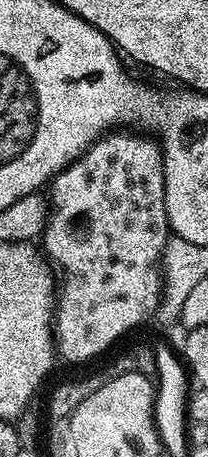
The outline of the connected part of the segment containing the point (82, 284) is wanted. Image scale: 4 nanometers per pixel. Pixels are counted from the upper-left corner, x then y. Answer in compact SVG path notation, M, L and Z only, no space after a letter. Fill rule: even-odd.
M108 132L103 135L102 138L99 138L92 144L92 146L87 147L86 150L83 151L83 155L78 158L77 161L71 162L68 166L65 167L61 173L56 174L54 178L51 179L49 183L49 191L51 190L51 194L49 193L49 213L47 215L47 224L43 227L43 233L41 235L41 243L43 242L43 246L41 245L41 250L44 255L54 265L57 267L58 273L61 275L63 273L63 278L67 283L60 285L57 290L57 301L55 303L55 317L53 319L53 341L55 343L55 349L57 351L58 357L60 359L63 358L67 362L87 362L90 358L95 358L98 356L102 350L107 350L111 345L114 344L115 341L118 340L122 334L127 334L130 332L134 326L139 326L143 321L146 320L147 317L150 316L154 310L158 311L161 306L161 299L163 296L163 276L161 273L161 259L163 257L163 249L165 248L165 244L167 243L169 237L169 227L167 225L167 213L165 212L165 176L163 175L163 148L159 145L158 141L154 137L148 136L143 132Z

